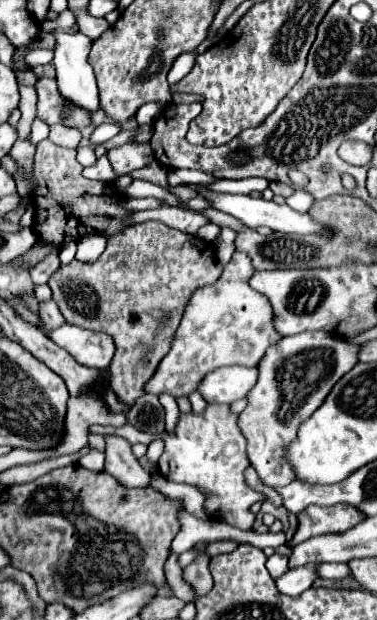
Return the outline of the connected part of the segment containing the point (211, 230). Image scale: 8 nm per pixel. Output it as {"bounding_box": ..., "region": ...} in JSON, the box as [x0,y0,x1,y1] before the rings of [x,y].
{"bounding_box":[197,223,221,241],"region":[[[207,223],[207,225],[203,225],[203,227],[197,231],[197,235],[199,235],[201,239],[205,239],[205,241],[213,241],[219,233],[221,233],[221,227],[219,227],[217,223]]]}

